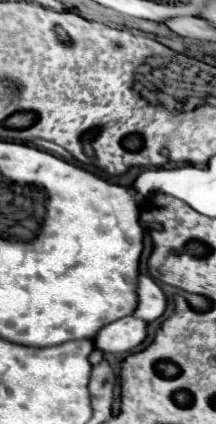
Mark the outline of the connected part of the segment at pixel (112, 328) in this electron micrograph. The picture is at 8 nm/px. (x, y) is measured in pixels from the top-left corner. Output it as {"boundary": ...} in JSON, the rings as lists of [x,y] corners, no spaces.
{"boundary":[[[123,317],[103,327],[95,337],[95,347],[105,353],[129,353],[147,339],[147,323],[135,317]]]}

